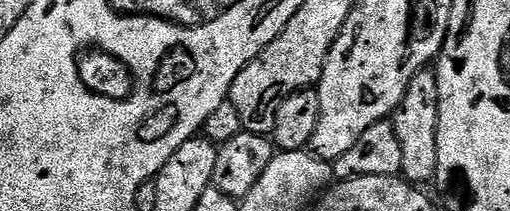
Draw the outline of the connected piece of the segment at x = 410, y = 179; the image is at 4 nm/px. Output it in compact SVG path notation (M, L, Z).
M434 70L419 71L405 97L401 97L399 109L390 116L393 129L397 129L397 141L401 141L401 175L408 183L416 185L430 184L437 173L437 117L439 116L439 98L437 97L437 77Z

